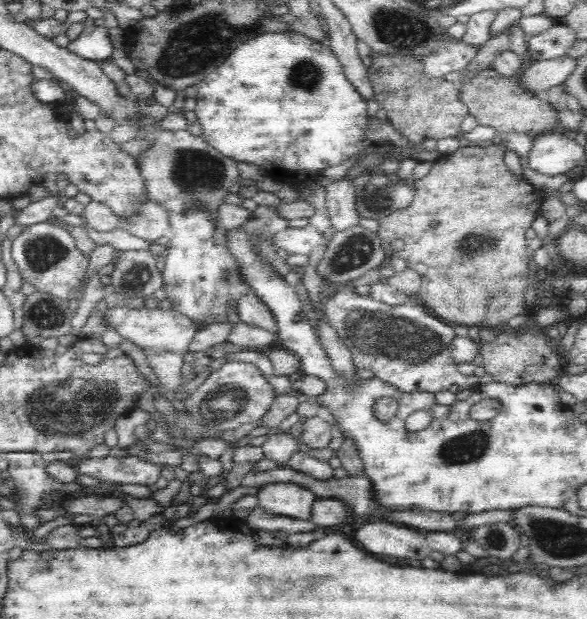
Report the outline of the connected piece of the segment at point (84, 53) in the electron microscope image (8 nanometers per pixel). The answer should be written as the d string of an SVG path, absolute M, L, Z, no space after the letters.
M85 25L80 36L70 41L66 49L83 60L100 64L110 61L115 50L110 38L109 29L105 25Z

